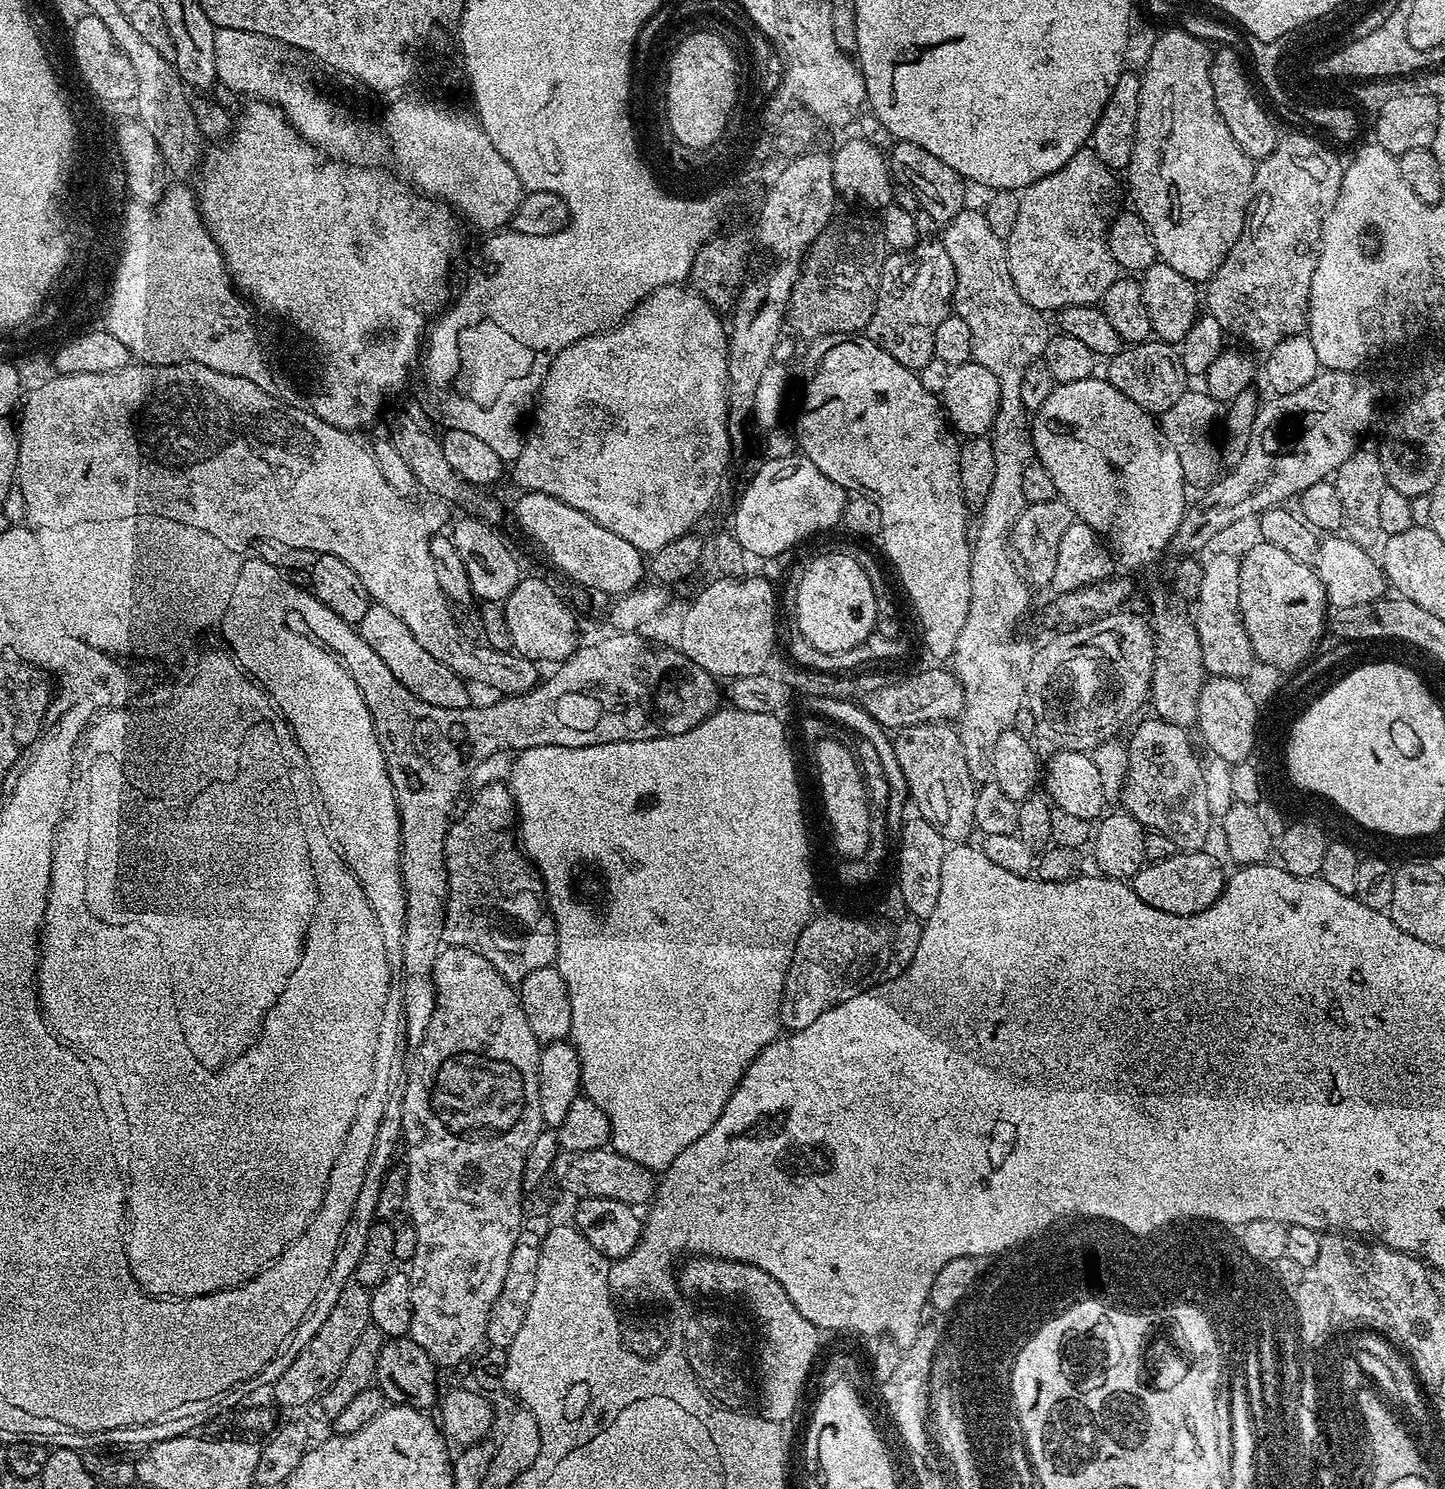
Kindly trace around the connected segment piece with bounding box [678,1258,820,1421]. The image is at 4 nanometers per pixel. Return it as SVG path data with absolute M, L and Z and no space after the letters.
M692 1258L678 1272L678 1284L688 1292L713 1292L716 1296L729 1296L732 1300L741 1300L748 1307L748 1312L761 1324L760 1332L764 1335L764 1349L760 1356L764 1359L764 1408L763 1415L770 1420L781 1420L789 1413L797 1415L800 1399L804 1396L804 1387L808 1384L808 1375L817 1367L820 1355L820 1330L814 1326L790 1302L790 1294L782 1290L782 1286L766 1270L758 1270L758 1266L744 1264L741 1260L722 1260L719 1258Z

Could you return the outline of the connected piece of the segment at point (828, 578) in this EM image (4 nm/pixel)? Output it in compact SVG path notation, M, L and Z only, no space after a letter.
M828 552L825 556L814 557L796 584L796 628L804 635L803 643L820 651L842 651L858 647L876 631L877 599L869 570L864 569L854 557L844 552Z

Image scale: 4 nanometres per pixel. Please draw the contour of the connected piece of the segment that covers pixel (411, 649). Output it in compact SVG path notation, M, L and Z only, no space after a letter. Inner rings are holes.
M369 603L366 614L358 625L358 631L362 642L366 642L366 646L370 646L374 654L378 654L378 658L382 658L382 663L389 668L390 674L394 674L394 678L398 678L398 682L402 682L402 686L406 686L406 690L414 694L414 698L430 706L438 706L441 710L469 707L469 685L455 672L442 666L438 658L430 658L428 651L414 639L414 634L410 634L406 625L395 614L390 614L390 610L380 604Z

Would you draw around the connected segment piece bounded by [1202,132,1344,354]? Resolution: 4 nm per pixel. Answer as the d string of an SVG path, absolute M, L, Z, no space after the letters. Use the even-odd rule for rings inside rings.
M1296 132L1293 136L1287 134L1281 135L1280 141L1274 146L1274 150L1265 160L1259 161L1255 165L1252 173L1252 199L1250 201L1250 211L1246 216L1244 232L1238 238L1238 242L1234 242L1234 246L1230 250L1230 254L1226 254L1226 258L1222 262L1222 266L1218 266L1218 270L1206 282L1206 288L1202 296L1203 303L1206 305L1207 315L1213 316L1218 320L1218 324L1225 334L1229 337L1237 336L1244 344L1249 344L1252 348L1257 348L1260 354L1267 354L1274 346L1278 346L1278 342L1282 342L1291 336L1301 335L1308 327L1308 303L1310 302L1310 282L1314 278L1314 266L1318 262L1318 254L1320 253L1320 239L1322 238L1322 222L1326 218L1326 214L1330 214L1330 210L1334 206L1334 202L1338 202L1338 190L1342 186L1342 178L1344 177L1344 164L1339 160L1330 149L1324 144L1319 144L1312 136L1303 136L1302 133Z

